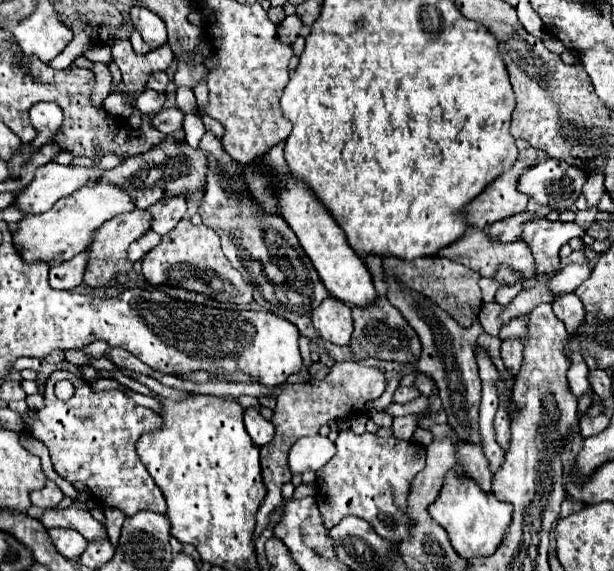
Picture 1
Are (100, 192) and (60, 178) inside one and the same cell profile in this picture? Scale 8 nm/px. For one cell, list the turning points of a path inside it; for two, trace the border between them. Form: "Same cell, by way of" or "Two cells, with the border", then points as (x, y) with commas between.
Two cells, with the border (26, 214), (46, 213), (55, 203), (59, 202), (59, 199), (68, 197), (87, 185), (95, 185), (95, 183), (101, 181)

